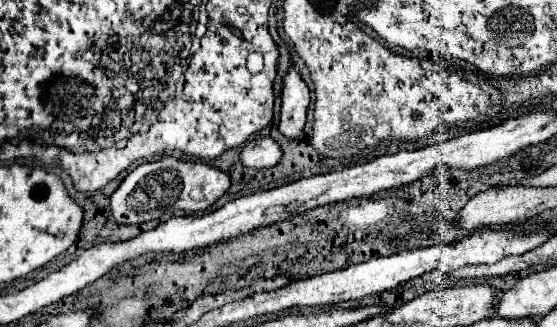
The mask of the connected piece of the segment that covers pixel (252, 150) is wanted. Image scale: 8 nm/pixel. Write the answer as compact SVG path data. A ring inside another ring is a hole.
M257 137L251 139L243 151L241 151L241 161L247 167L273 167L279 163L283 151L279 143L273 137Z

